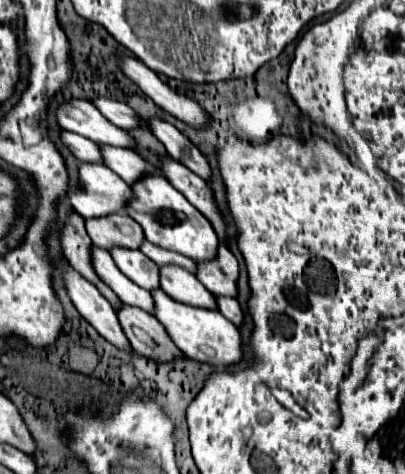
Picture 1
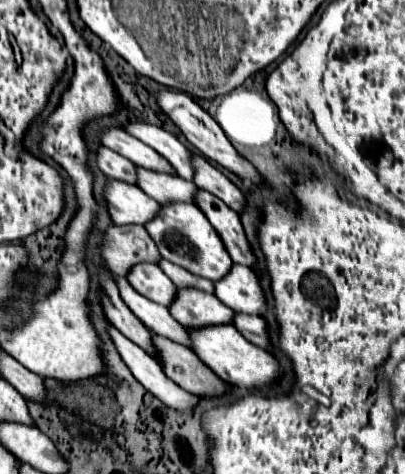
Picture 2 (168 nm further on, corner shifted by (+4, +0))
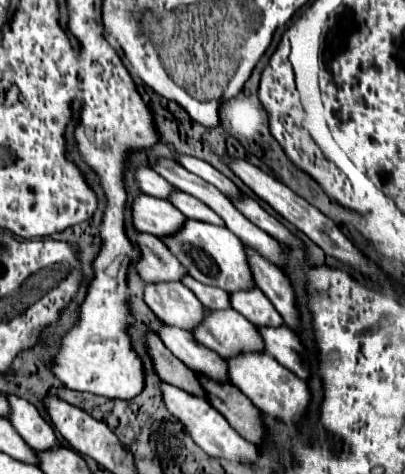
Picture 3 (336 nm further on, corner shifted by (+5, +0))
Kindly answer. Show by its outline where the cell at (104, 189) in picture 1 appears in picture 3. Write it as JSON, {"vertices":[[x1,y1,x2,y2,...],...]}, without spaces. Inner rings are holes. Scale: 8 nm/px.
{"vertices":[[144,193,136,195,132,203,132,225,138,231,160,237,168,231,174,231,174,227,180,223,184,223,184,215,166,199,150,197]]}

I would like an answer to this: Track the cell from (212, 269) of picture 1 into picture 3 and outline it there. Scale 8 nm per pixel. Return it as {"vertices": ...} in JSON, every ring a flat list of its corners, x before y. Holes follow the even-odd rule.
{"vertices":[[250,287,244,291,230,293,230,305,238,313,242,313,248,321,252,321,254,325,278,327,284,323,280,313,272,307,268,297,258,287]]}

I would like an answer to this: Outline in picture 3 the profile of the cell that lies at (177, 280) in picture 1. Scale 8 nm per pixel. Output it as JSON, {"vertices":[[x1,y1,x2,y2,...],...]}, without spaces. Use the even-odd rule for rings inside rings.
{"vertices":[[234,309,206,311,192,335,220,357,232,355,232,351,262,351,256,327]]}

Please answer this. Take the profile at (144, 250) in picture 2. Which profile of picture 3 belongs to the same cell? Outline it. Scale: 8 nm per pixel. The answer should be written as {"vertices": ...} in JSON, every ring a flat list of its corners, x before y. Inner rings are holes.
{"vertices":[[136,233,136,243,140,249,140,261,136,265,138,275,146,283,162,283,162,281,180,281,184,275,184,267,170,255,168,247,160,243,158,237,150,233]]}

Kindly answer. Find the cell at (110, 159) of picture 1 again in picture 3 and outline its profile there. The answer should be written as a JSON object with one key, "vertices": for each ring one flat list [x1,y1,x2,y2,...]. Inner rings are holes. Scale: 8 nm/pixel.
{"vertices":[[174,189,174,191,170,193,168,201,170,201,176,209,180,209,186,217,190,217,190,219,200,219,200,221,206,221,206,223,224,225,224,221,222,221,208,205,204,205,200,199,192,197,192,195,188,195,188,193,180,191,180,189]]}

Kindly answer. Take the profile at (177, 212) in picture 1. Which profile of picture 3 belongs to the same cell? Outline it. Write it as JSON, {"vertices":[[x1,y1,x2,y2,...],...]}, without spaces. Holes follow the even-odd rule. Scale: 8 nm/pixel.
{"vertices":[[186,219,176,233,164,235,160,239,172,251,172,255,176,255,176,259,184,265,188,275,192,275,200,283,222,287,228,293,248,289,254,285,252,275,248,273,248,263,244,259,242,241,232,231,228,231,228,227]]}

